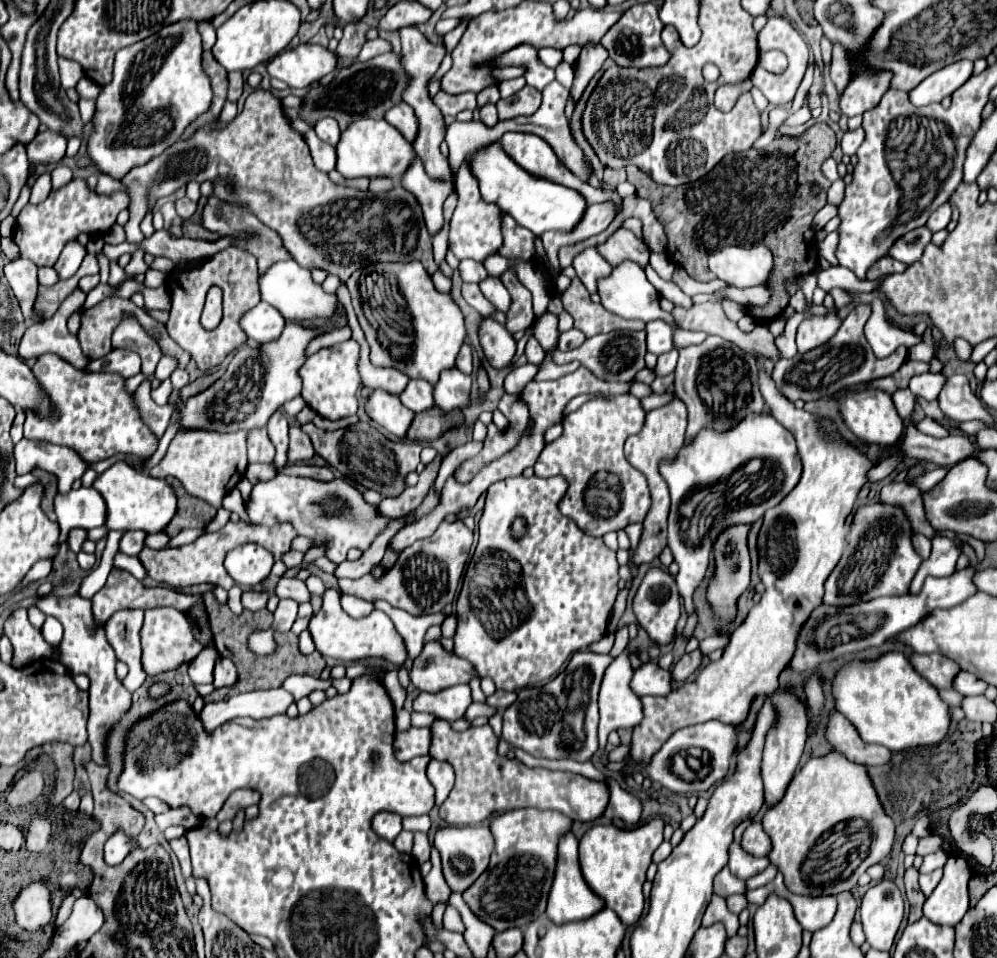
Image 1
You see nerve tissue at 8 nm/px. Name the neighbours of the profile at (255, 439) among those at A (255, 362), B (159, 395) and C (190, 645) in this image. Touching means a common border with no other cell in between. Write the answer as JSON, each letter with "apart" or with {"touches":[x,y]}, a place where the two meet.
{"A":{"touches":[256,428]},"B":"apart","C":"apart"}

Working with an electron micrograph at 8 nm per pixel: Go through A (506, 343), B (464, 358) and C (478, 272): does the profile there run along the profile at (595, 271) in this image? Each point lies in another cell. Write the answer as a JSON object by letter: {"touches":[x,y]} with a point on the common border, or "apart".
{"A":"apart","B":"apart","C":"apart"}

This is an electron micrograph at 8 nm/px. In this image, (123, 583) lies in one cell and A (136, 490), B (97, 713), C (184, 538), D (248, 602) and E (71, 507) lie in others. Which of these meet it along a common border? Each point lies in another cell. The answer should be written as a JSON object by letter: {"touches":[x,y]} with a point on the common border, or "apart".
{"A":"apart","B":{"touches":[93,615]},"C":"apart","D":"apart","E":"apart"}

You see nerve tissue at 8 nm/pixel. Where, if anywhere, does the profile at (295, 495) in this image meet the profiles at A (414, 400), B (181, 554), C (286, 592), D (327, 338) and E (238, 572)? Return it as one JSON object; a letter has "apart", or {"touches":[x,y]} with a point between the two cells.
{"A":"apart","B":{"touches":[277,524]},"C":"apart","D":"apart","E":"apart"}

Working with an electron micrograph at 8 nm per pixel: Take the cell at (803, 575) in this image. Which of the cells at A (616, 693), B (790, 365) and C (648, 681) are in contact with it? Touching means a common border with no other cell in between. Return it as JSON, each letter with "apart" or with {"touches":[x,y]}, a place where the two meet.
{"A":{"touches":[643,713]},"B":{"touches":[780,391]},"C":{"touches":[657,695]}}

